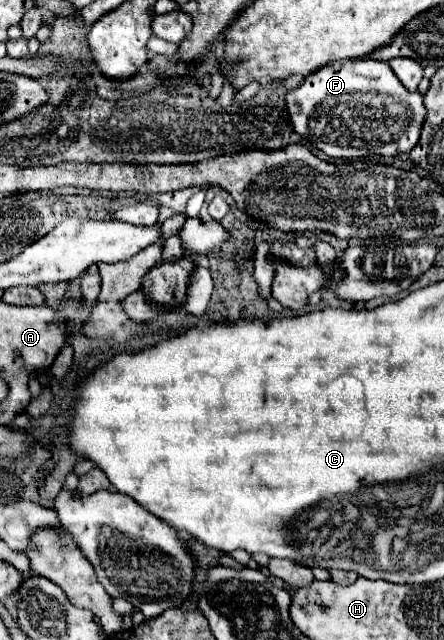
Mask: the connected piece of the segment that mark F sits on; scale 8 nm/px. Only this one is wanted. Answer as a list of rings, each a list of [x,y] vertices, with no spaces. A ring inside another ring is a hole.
[[[370,59],[324,65],[310,73],[300,87],[288,91],[286,103],[294,131],[304,139],[316,141],[322,153],[336,159],[410,153],[426,121],[422,95],[418,91],[408,91],[388,63]],[[364,95],[370,95],[368,103],[364,103]]]

